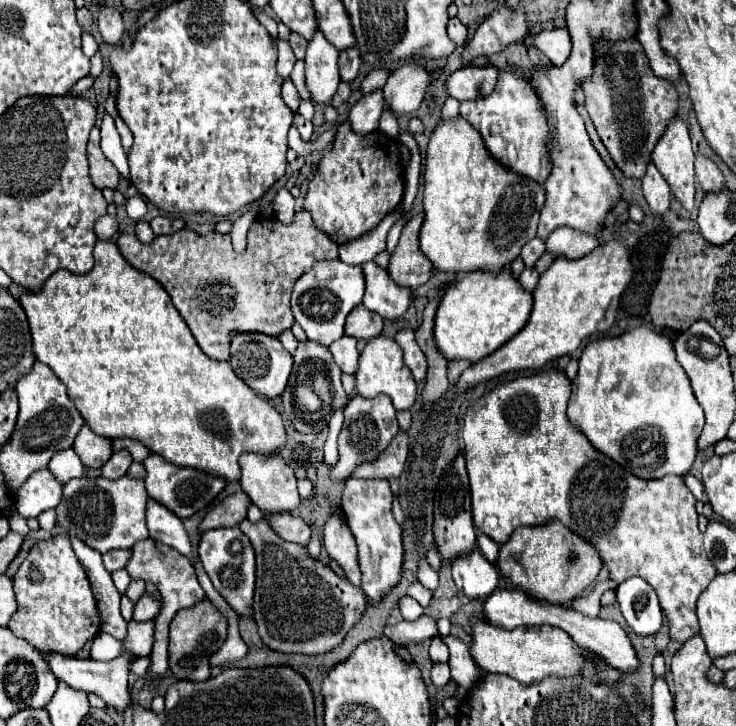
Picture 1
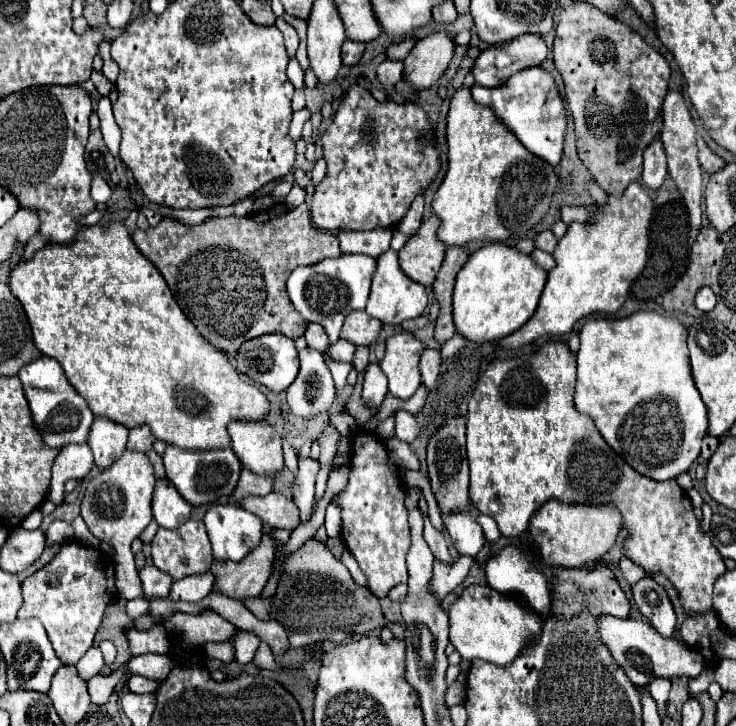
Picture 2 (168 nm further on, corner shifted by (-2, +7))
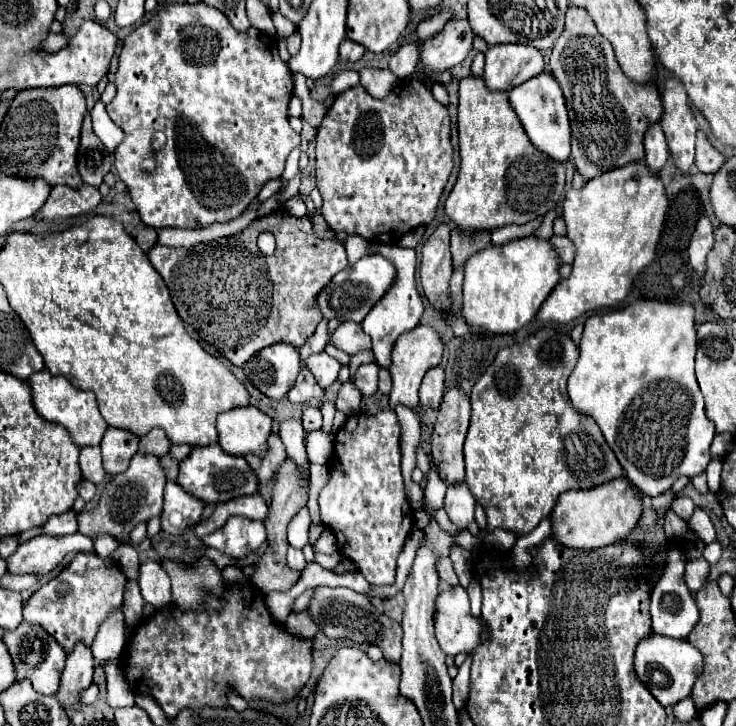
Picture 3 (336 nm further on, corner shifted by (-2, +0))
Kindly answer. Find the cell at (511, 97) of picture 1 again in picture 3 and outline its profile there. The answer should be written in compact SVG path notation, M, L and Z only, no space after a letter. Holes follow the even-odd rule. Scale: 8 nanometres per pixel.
M538 74L532 80L526 80L524 84L508 90L508 100L516 116L520 118L520 124L528 138L532 140L534 148L548 154L556 162L566 162L570 156L570 120L566 110L566 100L556 84L552 74Z

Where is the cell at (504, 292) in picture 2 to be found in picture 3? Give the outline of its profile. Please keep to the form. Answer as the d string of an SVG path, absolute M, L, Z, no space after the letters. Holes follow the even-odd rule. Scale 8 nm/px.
M534 236L476 252L464 264L462 320L490 334L512 334L524 328L536 316L556 282L560 282L558 264L548 240L536 240Z

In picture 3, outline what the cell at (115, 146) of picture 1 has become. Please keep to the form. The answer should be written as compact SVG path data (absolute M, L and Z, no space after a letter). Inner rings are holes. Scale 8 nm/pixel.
M102 100L96 102L96 106L92 108L90 114L92 114L92 122L94 122L94 132L96 132L96 136L104 142L104 146L106 146L110 152L114 152L114 148L122 142L124 132L120 130L120 126L116 126L116 124L110 120L110 116L106 114L106 106L104 106Z

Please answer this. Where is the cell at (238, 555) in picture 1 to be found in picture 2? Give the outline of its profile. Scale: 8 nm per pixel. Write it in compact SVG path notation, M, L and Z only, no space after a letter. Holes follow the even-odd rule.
M212 505L204 523L214 559L242 561L262 537L262 521L236 505Z

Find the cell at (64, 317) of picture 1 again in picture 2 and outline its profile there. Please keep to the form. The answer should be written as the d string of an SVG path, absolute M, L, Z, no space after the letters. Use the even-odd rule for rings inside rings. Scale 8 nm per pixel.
M110 223L108 227L100 227L100 225L84 227L84 229L80 229L80 233L76 233L76 241L72 241L72 245L46 245L46 247L42 247L30 259L20 259L20 263L10 271L10 283L8 285L10 285L10 291L14 293L14 297L22 303L22 307L26 311L26 317L28 317L32 333L34 333L36 347L44 355L56 359L64 367L64 373L66 373L68 381L88 401L88 405L90 405L90 409L96 417L112 419L116 423L126 425L128 429L138 427L138 425L148 425L156 439L162 439L164 443L176 445L180 449L222 449L222 447L230 447L230 437L228 437L226 427L232 419L246 419L246 421L266 419L266 413L270 409L270 403L268 403L266 395L260 393L256 385L250 385L250 383L242 381L240 375L236 373L236 369L230 365L228 357L220 349L216 349L214 345L204 341L204 337L196 331L196 327L182 313L180 305L172 297L172 291L168 289L160 271L138 251L138 247L134 245L128 229L122 223Z

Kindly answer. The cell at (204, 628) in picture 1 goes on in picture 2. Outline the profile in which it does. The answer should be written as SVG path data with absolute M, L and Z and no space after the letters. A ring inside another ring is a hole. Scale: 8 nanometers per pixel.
M266 533L262 535L260 545L248 553L244 561L214 561L210 569L216 575L214 591L220 591L236 601L246 597L260 597L266 581L270 579L274 555L276 541Z

